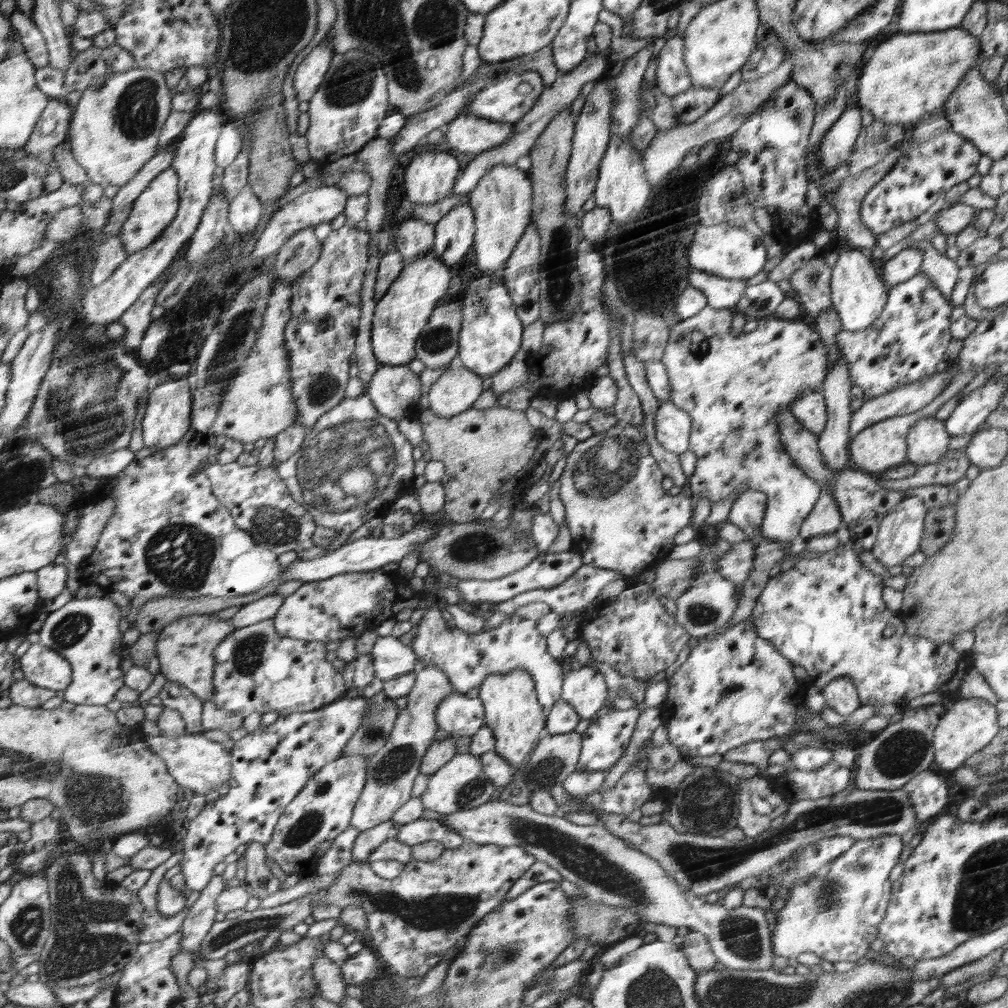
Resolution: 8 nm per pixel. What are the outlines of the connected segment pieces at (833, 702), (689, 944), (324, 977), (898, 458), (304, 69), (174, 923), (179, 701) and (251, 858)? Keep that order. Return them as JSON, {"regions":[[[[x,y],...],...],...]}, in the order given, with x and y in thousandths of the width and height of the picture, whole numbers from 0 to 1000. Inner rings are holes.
{"regions":[[[[841,671],[827,673],[815,685],[819,697],[831,708],[841,710],[854,699],[849,679]]],[[[687,922],[672,936],[679,942],[683,956],[691,964],[702,964],[702,962],[713,959],[710,947],[706,944],[705,937],[695,925]]],[[[320,949],[318,955],[313,956],[312,968],[317,987],[326,994],[336,998],[339,991],[345,989],[337,958],[326,950]]],[[[966,365],[960,367],[960,369],[951,368],[943,381],[937,385],[937,388],[929,393],[923,401],[919,401],[917,405],[913,405],[913,407],[909,407],[905,411],[888,413],[879,418],[869,419],[869,422],[862,423],[855,430],[849,431],[844,440],[845,457],[849,459],[849,464],[867,471],[869,468],[879,469],[881,466],[889,465],[895,460],[899,460],[900,433],[904,429],[905,423],[909,422],[917,414],[925,414],[933,403],[946,395],[967,373],[968,368]]],[[[312,46],[310,52],[298,62],[296,69],[292,71],[292,89],[296,101],[308,100],[317,89],[320,78],[327,68],[331,50],[326,47]]],[[[182,844],[173,846],[173,849],[153,863],[151,870],[147,877],[138,885],[138,889],[145,900],[143,906],[143,917],[141,925],[141,935],[159,935],[165,933],[167,930],[179,925],[183,919],[183,914],[190,901],[191,892],[189,896],[185,898],[185,901],[175,907],[175,909],[163,909],[159,907],[157,887],[159,887],[159,877],[163,873],[163,869],[167,867],[167,863],[171,863],[175,857],[179,856],[182,852]]],[[[168,675],[157,690],[165,701],[178,704],[183,709],[187,727],[202,726],[200,719],[203,696],[187,680]]],[[[249,835],[243,843],[244,867],[238,879],[250,890],[261,892],[268,889],[277,879],[276,872],[264,858],[261,835]]]]}

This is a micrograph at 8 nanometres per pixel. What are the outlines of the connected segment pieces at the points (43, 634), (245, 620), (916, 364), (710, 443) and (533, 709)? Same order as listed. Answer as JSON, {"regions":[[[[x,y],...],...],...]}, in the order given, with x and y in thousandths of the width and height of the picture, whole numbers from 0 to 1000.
{"regions":[[[[106,590],[100,593],[73,593],[58,606],[48,609],[48,613],[38,626],[40,637],[59,646],[74,662],[74,673],[71,679],[64,685],[64,695],[75,696],[82,699],[109,698],[115,688],[126,680],[126,669],[121,663],[123,657],[123,627],[119,623],[122,603],[117,592]]],[[[265,590],[240,601],[230,613],[232,623],[238,624],[264,614],[273,613],[281,595],[282,593],[277,590]]],[[[913,270],[885,285],[881,302],[863,325],[849,329],[835,327],[830,332],[829,340],[839,355],[845,381],[855,385],[858,397],[929,371],[929,363],[944,339],[945,305],[925,277]]],[[[701,303],[694,311],[669,323],[656,355],[665,378],[663,397],[687,416],[683,445],[692,452],[685,473],[687,494],[692,498],[694,493],[700,493],[707,501],[727,489],[734,492],[742,485],[758,487],[761,508],[755,532],[770,539],[778,538],[792,532],[796,518],[812,497],[814,482],[782,450],[768,412],[774,406],[784,405],[784,400],[798,388],[814,385],[821,370],[823,353],[812,328],[796,318],[753,316],[750,327],[738,330],[725,327],[727,313],[724,307],[709,307]]],[[[520,665],[487,670],[470,688],[480,699],[479,718],[488,723],[492,732],[491,745],[511,764],[518,763],[522,752],[535,738],[536,726],[543,718],[543,706],[536,699],[531,676]]]]}

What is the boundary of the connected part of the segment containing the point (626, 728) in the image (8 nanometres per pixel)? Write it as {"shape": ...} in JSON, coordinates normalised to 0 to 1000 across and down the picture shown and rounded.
{"shape":[[[634,700],[623,704],[608,702],[585,717],[576,729],[577,744],[572,764],[577,766],[606,762],[623,743],[623,736],[635,710],[634,702]]]}

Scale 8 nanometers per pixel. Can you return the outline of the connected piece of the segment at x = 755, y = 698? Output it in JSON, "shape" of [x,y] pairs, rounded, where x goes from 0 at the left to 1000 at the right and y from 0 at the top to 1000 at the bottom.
{"shape":[[[739,615],[730,618],[724,625],[711,631],[693,633],[692,639],[686,644],[683,655],[665,671],[663,677],[663,687],[659,696],[657,696],[655,700],[655,702],[657,702],[657,714],[663,724],[662,736],[671,739],[678,750],[717,749],[724,746],[726,743],[732,743],[733,740],[740,739],[741,737],[761,735],[768,731],[782,729],[784,725],[788,725],[788,706],[790,706],[790,702],[792,702],[792,698],[794,698],[794,688],[792,688],[792,687],[794,687],[794,679],[792,679],[790,673],[788,673],[785,655],[780,655],[778,649],[774,648],[774,645],[770,644],[770,641],[766,640],[762,634],[754,632],[754,629],[750,628],[746,616]]]}

